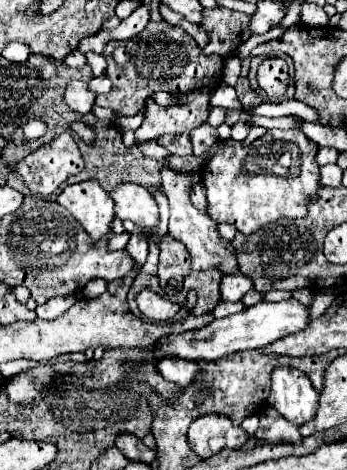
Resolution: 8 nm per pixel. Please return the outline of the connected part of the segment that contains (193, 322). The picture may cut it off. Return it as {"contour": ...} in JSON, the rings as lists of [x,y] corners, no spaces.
{"contour":[[[190,313],[188,317],[186,317],[186,323],[188,323],[188,331],[194,331],[194,329],[202,329],[202,327],[206,327],[208,323],[212,323],[212,319],[214,319],[214,315],[212,313],[204,313],[204,315],[194,315],[194,313]]]}

